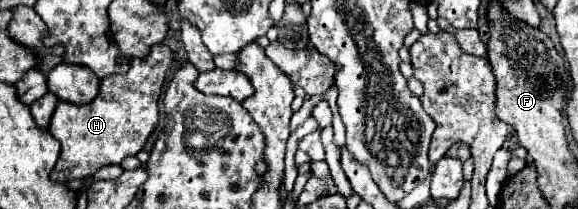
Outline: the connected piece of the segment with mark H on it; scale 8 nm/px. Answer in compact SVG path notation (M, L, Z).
M154 44L154 48L150 48L146 58L130 58L130 70L126 74L112 74L106 76L104 80L100 80L100 92L98 96L88 102L88 104L70 104L70 102L58 102L52 118L50 118L50 134L60 142L62 150L60 150L60 158L50 174L50 178L54 182L68 182L68 180L84 180L86 176L94 174L98 168L106 166L106 164L120 164L126 156L136 156L148 136L152 134L152 130L158 124L158 100L160 100L160 88L164 84L164 76L172 64L172 54L166 46L162 44Z

